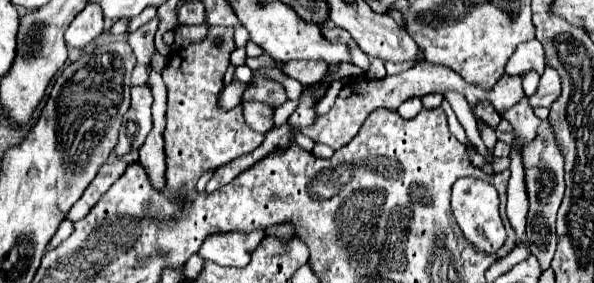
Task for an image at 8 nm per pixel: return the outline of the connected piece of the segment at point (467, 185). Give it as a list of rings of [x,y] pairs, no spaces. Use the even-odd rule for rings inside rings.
[[[461,178],[461,180],[457,180],[453,184],[451,210],[453,210],[453,216],[455,216],[457,224],[463,230],[463,234],[465,234],[465,238],[473,244],[475,250],[481,250],[485,254],[493,254],[493,252],[497,252],[505,244],[507,232],[503,228],[499,212],[497,190],[489,182],[475,180],[475,178]],[[477,228],[483,228],[483,232],[479,234]]]

